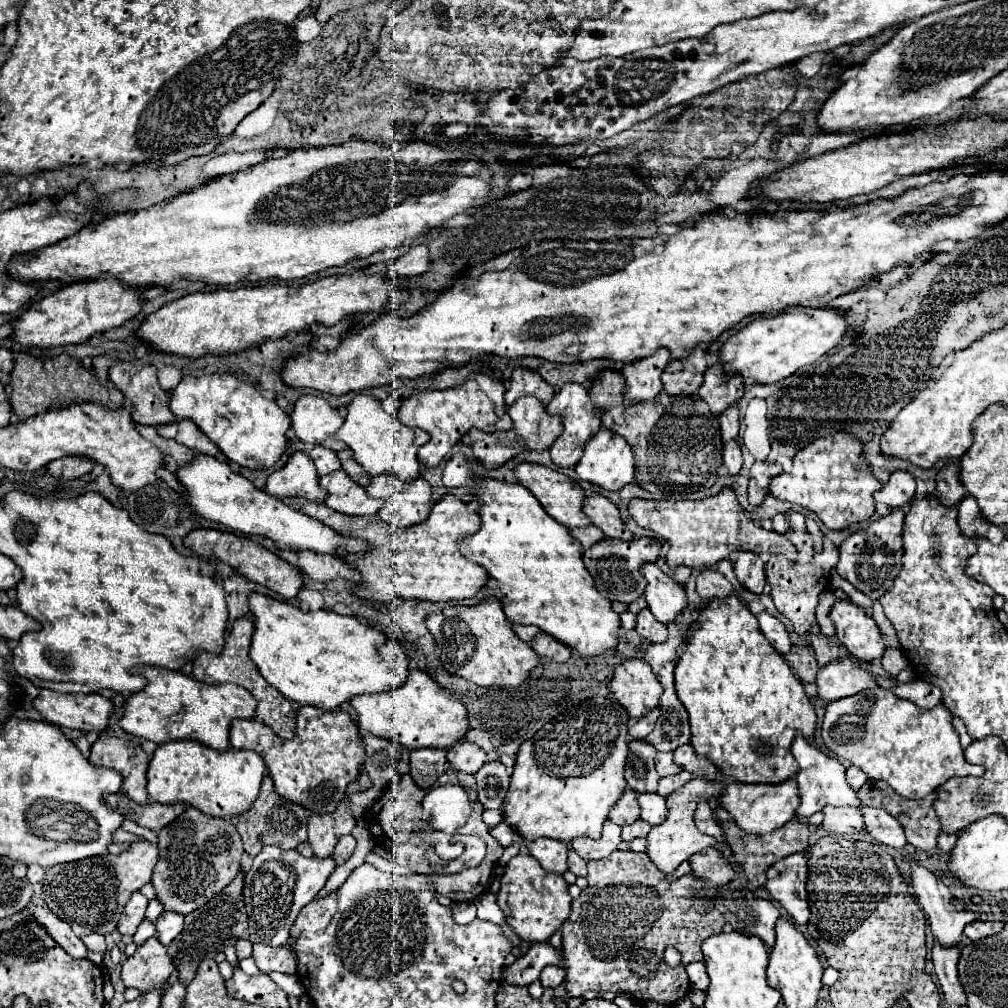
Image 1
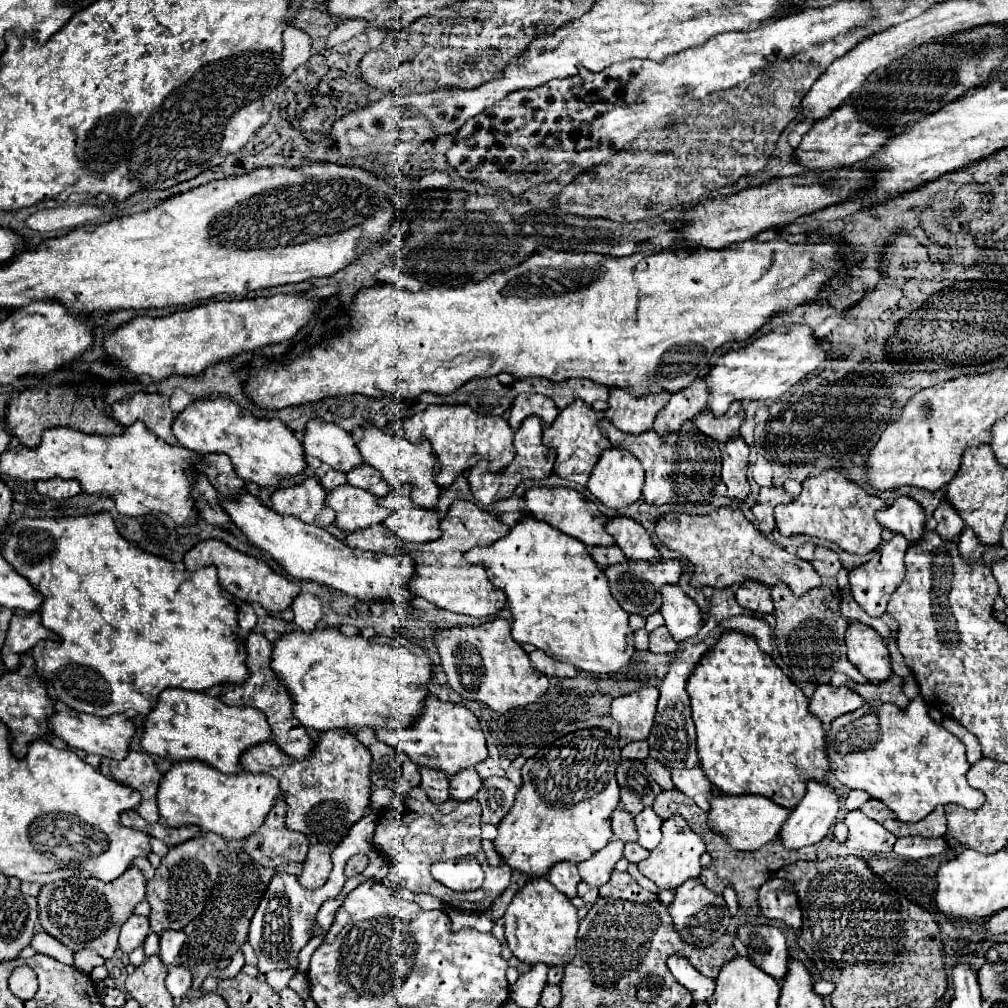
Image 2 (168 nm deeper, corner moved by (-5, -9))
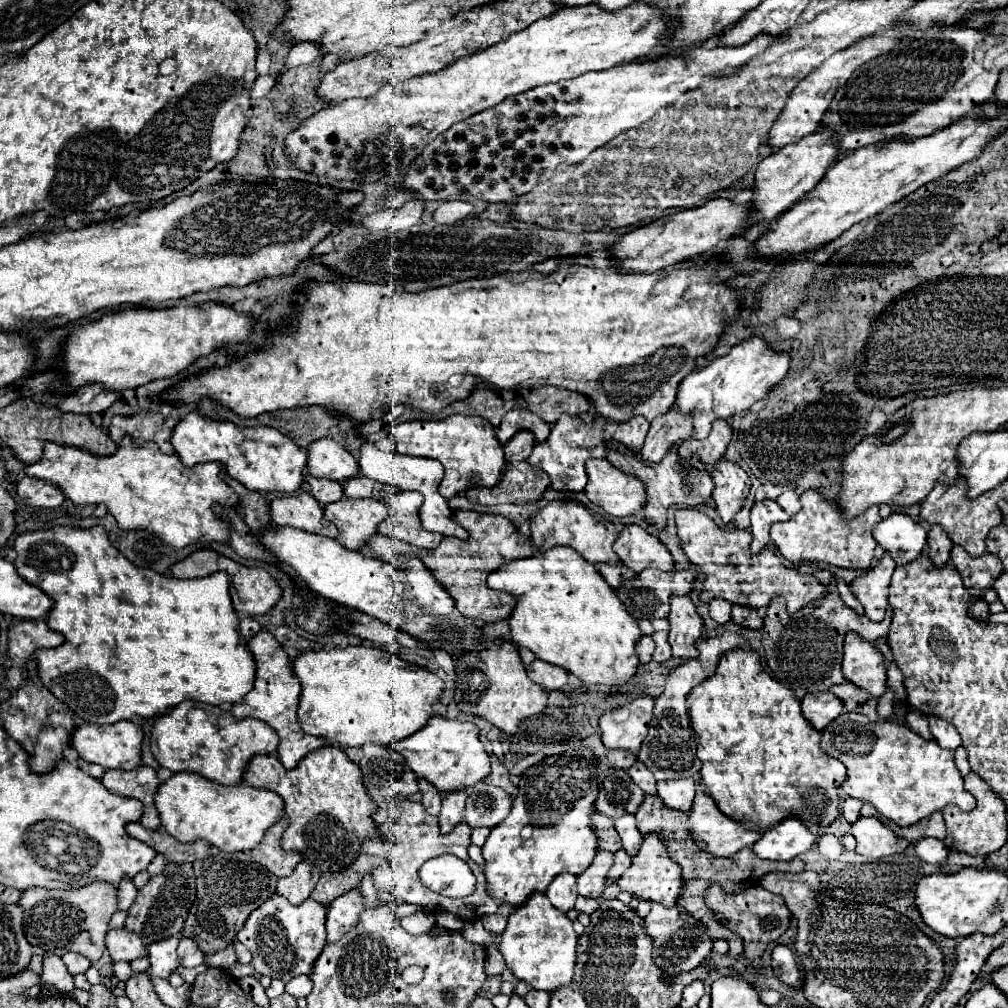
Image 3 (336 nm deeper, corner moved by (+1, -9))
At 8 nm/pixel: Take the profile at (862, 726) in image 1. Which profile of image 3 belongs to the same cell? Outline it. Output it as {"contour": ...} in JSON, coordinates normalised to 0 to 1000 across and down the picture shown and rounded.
{"contour":[[[836,706],[814,728],[814,742],[840,760],[840,776],[834,784],[844,792],[862,796],[896,821],[936,804],[939,798],[947,798],[957,806],[967,800],[967,792],[955,782],[955,770],[945,756],[945,746],[936,744],[928,734],[916,734],[896,718],[862,716],[856,708]]]}

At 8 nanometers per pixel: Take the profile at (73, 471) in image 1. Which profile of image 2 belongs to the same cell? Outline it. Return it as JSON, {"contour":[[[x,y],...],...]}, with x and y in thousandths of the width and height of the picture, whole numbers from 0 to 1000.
{"contour":[[[51,474],[51,476],[39,476],[37,488],[43,492],[49,492],[53,496],[70,494],[80,488],[80,482],[76,476],[63,476],[63,474]]]}

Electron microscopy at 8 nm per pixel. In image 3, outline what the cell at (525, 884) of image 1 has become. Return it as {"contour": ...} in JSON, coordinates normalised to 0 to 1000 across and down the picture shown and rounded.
{"contour":[[[529,887],[529,891],[525,891],[517,903],[507,905],[495,937],[495,944],[499,946],[501,956],[509,968],[523,974],[529,982],[541,984],[551,984],[566,976],[572,954],[570,940],[572,927],[568,923],[568,915],[553,901],[549,901],[541,887]]]}

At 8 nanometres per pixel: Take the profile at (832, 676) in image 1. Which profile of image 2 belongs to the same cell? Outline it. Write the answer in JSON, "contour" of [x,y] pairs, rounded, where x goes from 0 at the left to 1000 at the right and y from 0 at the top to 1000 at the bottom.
{"contour":[[[813,679],[807,692],[805,692],[805,706],[809,710],[813,710],[813,714],[822,720],[822,716],[826,716],[828,712],[840,708],[840,706],[846,706],[850,702],[854,702],[858,698],[858,694],[842,685],[840,681],[824,681],[824,679]]]}

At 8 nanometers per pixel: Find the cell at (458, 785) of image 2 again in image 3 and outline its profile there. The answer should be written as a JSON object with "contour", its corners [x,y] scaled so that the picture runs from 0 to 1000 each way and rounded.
{"contour":[[[453,784],[449,788],[443,788],[439,792],[439,800],[438,800],[438,808],[436,808],[436,821],[438,827],[445,827],[449,825],[449,821],[453,817],[459,815],[459,804],[461,804],[461,784]]]}

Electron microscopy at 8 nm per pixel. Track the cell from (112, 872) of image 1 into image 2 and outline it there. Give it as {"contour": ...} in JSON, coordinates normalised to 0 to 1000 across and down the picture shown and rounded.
{"contour":[[[128,859],[112,875],[102,875],[98,871],[68,871],[49,875],[41,881],[37,891],[41,919],[74,944],[78,940],[92,940],[102,950],[110,950],[116,942],[118,921],[144,891],[144,881],[146,875],[136,859]]]}

